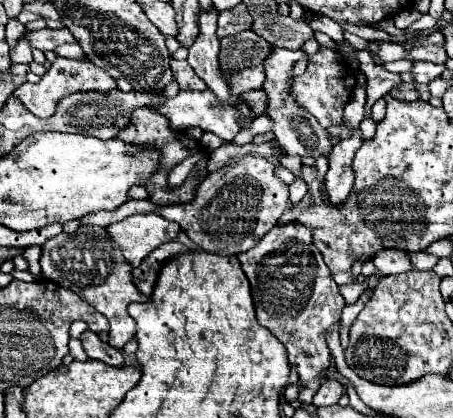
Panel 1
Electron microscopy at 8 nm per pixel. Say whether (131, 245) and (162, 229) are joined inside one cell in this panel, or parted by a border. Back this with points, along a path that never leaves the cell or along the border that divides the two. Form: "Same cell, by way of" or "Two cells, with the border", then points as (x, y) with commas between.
Same cell, by way of (147, 239)

